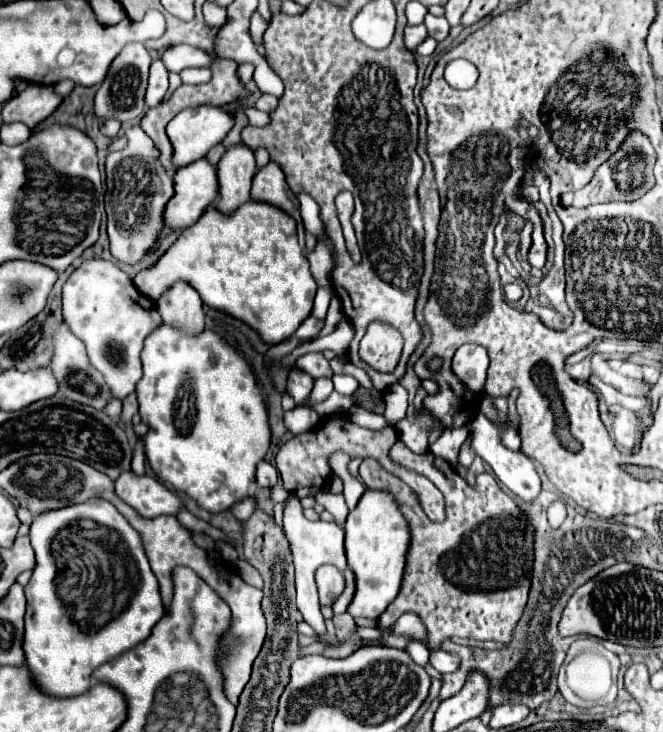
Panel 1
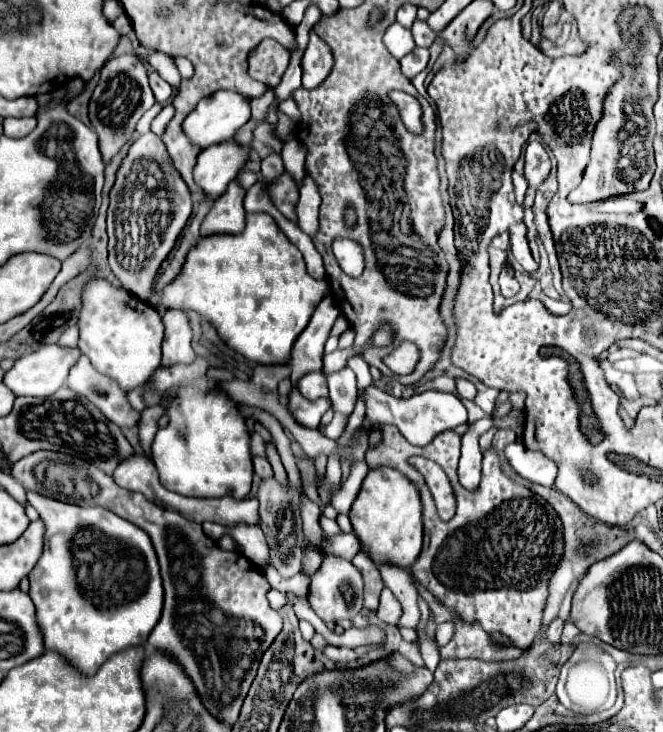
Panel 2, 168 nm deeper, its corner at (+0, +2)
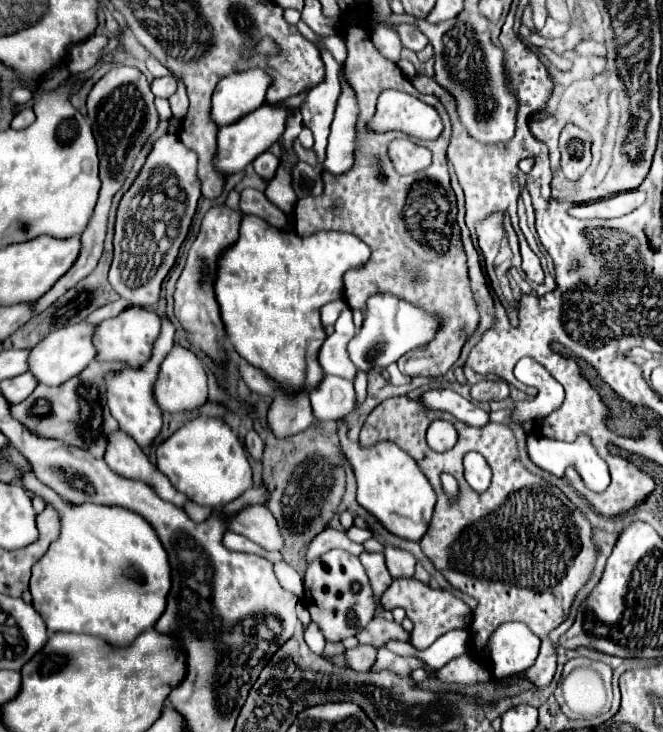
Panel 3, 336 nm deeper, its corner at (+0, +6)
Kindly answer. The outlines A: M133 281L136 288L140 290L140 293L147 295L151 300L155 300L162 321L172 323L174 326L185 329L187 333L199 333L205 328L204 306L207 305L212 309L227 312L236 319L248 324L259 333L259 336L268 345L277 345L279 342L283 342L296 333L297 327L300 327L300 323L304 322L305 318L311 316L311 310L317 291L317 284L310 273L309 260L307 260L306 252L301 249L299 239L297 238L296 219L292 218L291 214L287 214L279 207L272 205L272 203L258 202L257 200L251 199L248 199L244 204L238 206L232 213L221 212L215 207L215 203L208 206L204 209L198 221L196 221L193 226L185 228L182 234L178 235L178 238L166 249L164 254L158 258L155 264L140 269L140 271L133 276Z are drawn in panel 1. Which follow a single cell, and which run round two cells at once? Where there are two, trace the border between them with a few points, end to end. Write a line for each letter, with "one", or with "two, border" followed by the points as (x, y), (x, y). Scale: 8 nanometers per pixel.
A: two, border (154, 299), (175, 280), (183, 278), (197, 292), (205, 304)

